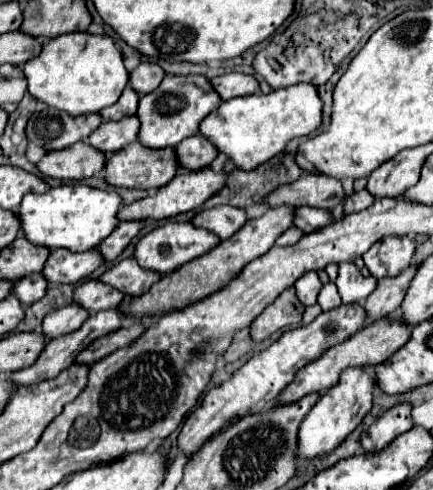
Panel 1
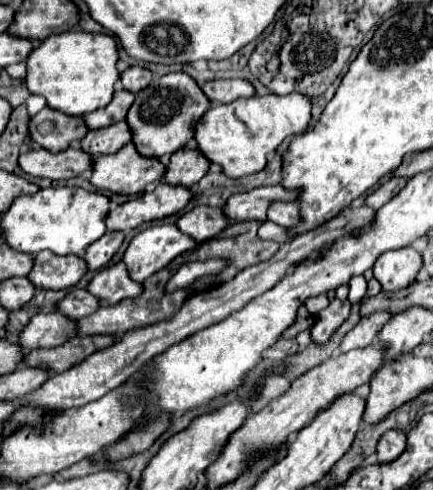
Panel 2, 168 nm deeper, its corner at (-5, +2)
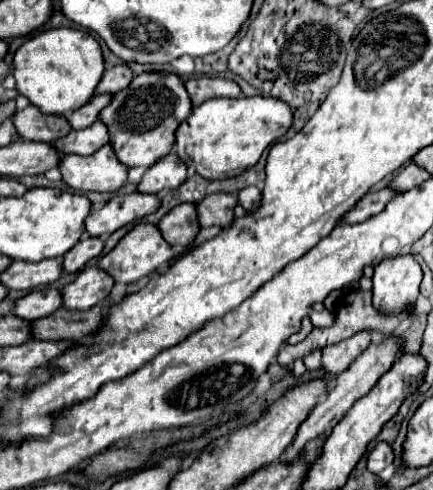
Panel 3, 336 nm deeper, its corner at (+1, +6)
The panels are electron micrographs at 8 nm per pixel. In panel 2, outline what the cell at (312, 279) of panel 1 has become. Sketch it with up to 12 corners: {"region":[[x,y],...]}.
{"region":[[326,293],[308,297],[306,307],[312,315],[328,305]]}

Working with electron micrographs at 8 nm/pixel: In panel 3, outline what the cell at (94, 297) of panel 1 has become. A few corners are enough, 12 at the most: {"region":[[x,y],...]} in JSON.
{"region":[[40,287],[16,299],[22,319],[46,317],[62,307],[56,287]]}

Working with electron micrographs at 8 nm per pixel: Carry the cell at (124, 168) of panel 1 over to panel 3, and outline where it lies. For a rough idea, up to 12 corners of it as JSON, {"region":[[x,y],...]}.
{"region":[[110,145],[62,157],[62,181],[76,191],[118,191],[128,167]]}

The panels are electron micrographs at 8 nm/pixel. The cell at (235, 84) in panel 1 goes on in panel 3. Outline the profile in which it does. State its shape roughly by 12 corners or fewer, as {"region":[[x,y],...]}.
{"region":[[192,77],[186,91],[198,107],[210,97],[240,97],[234,81]]}

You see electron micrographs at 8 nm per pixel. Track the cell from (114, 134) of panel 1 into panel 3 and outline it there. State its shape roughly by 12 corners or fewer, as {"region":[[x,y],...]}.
{"region":[[96,121],[52,145],[60,153],[90,155],[108,143]]}

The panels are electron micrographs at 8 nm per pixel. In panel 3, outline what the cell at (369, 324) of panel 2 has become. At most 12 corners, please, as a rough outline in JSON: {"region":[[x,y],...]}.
{"region":[[370,333],[322,351],[322,367],[330,377],[340,375],[370,345]]}

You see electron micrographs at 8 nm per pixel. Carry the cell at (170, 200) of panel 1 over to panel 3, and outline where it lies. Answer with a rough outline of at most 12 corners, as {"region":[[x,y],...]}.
{"region":[[116,195],[86,217],[86,233],[110,235],[160,207],[158,195]]}

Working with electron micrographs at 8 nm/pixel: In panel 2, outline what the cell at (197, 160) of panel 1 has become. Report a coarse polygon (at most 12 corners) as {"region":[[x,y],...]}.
{"region":[[196,145],[170,157],[164,181],[192,187],[210,161]]}

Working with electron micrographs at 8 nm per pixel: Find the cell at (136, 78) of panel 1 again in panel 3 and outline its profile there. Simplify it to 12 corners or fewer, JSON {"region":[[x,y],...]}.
{"region":[[114,65],[104,71],[96,95],[112,95],[132,81],[126,65]]}

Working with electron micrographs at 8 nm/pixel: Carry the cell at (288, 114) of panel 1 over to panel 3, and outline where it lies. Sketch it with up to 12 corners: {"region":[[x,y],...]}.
{"region":[[212,97],[176,129],[178,157],[216,181],[292,125],[272,97]]}

